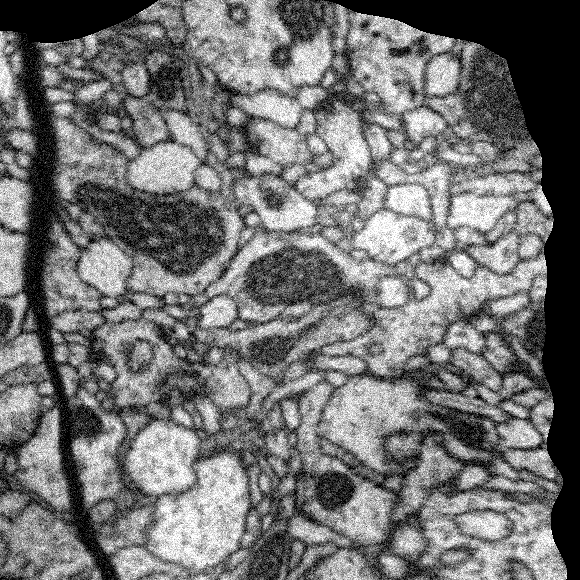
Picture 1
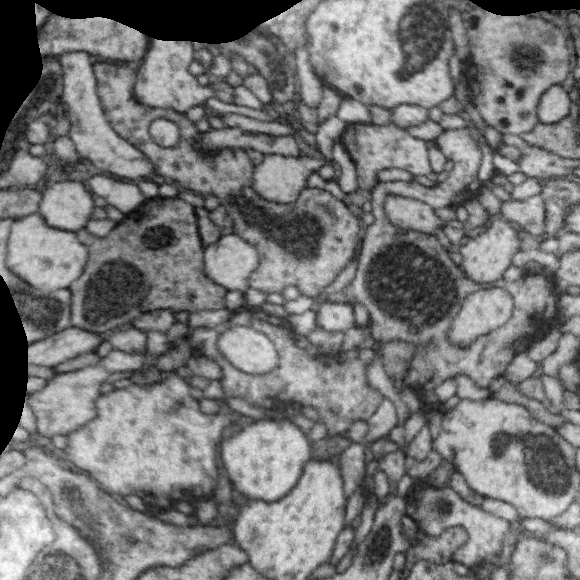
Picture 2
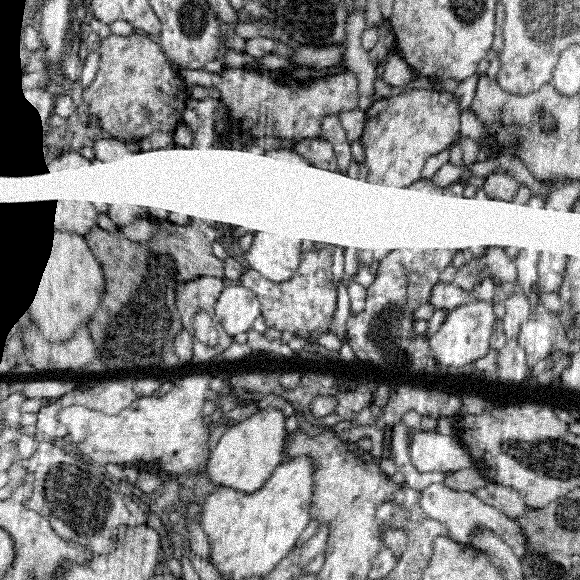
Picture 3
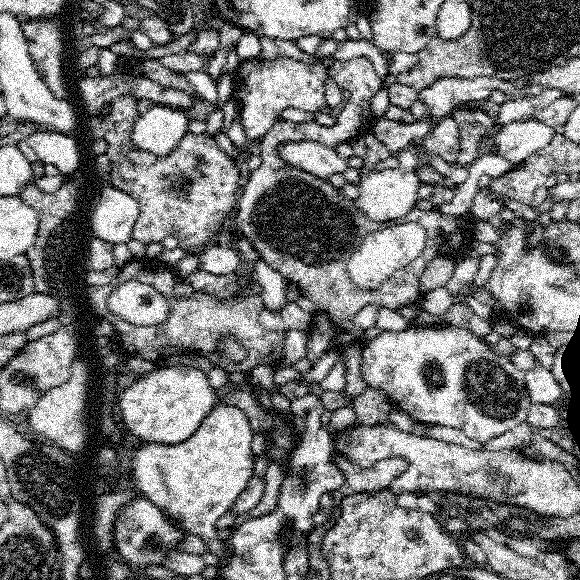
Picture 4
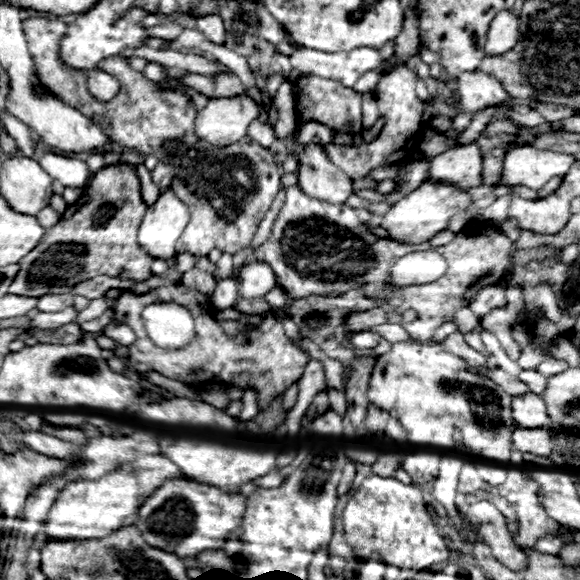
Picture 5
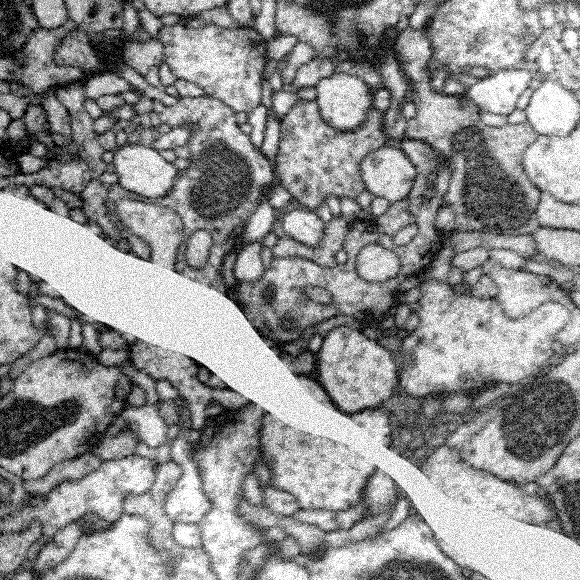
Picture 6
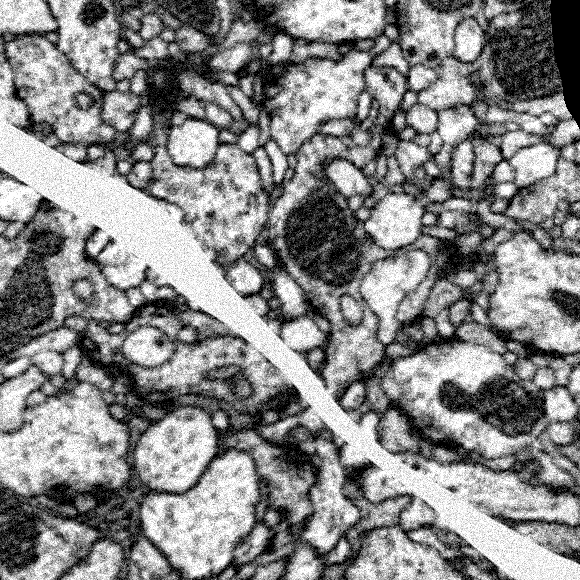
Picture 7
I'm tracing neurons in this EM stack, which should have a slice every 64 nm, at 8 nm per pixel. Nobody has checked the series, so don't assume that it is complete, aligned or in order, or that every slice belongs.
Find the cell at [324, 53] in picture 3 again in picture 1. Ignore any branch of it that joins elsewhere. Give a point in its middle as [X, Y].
[135, 78]

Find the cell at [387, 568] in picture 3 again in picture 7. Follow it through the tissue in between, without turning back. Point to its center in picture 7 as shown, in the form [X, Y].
[341, 551]

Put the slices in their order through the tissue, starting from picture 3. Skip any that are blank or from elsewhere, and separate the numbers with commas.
3, 6, 7, 4, 2, 5, 1

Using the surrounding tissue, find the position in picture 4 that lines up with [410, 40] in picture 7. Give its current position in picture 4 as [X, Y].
[381, 29]

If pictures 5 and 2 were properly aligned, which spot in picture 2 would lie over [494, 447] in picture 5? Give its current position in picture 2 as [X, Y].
[550, 496]

